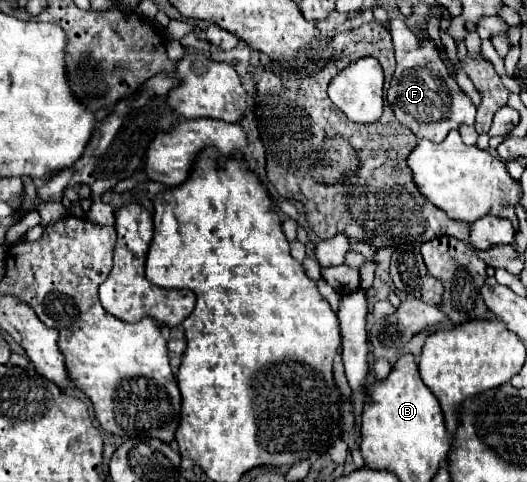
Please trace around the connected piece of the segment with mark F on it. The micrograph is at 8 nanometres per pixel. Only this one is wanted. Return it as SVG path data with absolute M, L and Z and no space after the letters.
M393 20L393 46L397 70L389 84L387 102L403 126L407 126L417 138L443 142L451 128L459 128L459 124L475 124L477 108L471 98L463 94L455 78L449 76L431 38L419 38L411 32L405 20Z

